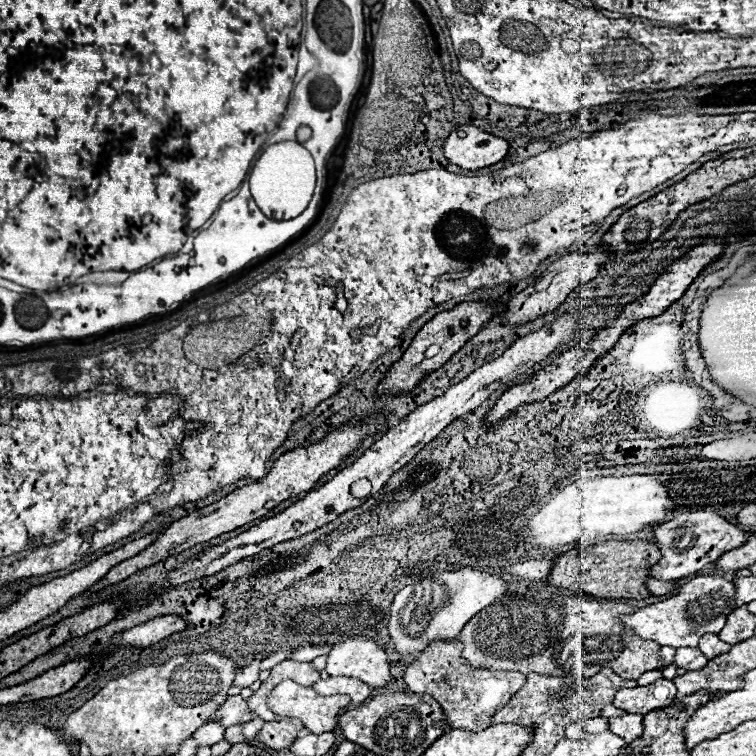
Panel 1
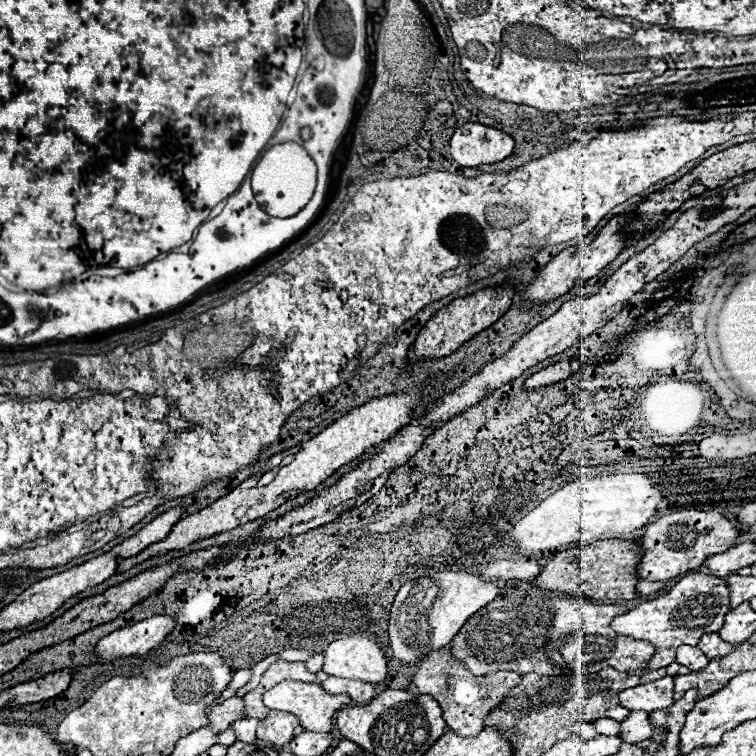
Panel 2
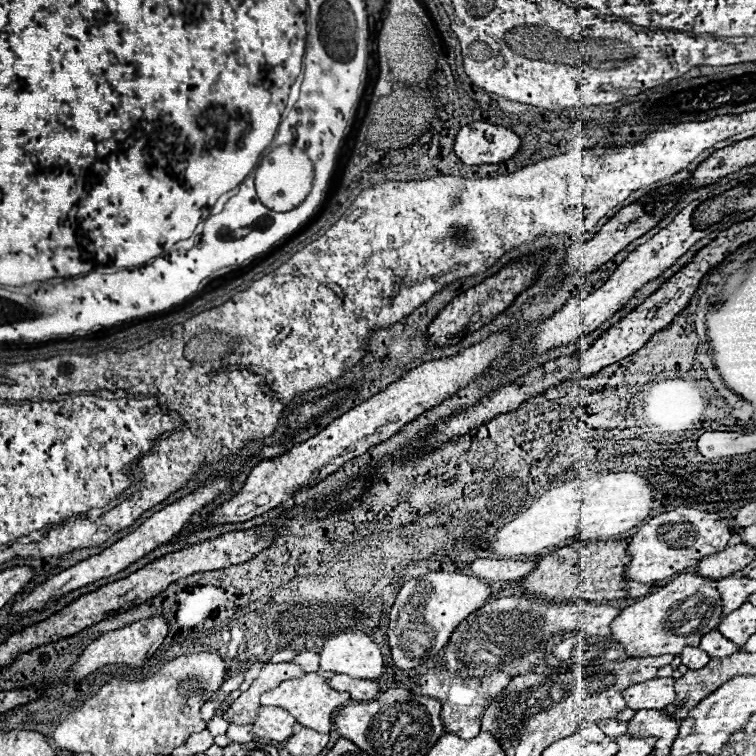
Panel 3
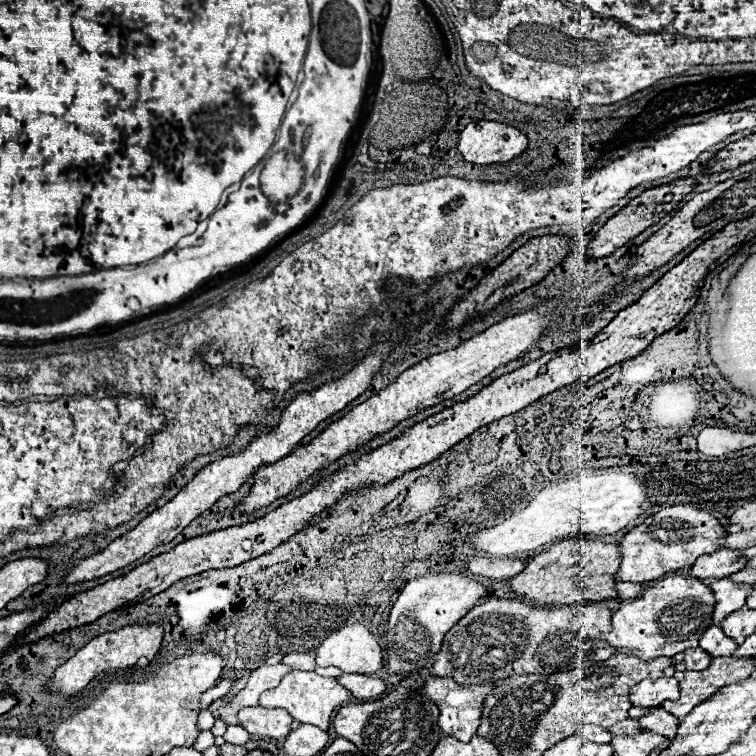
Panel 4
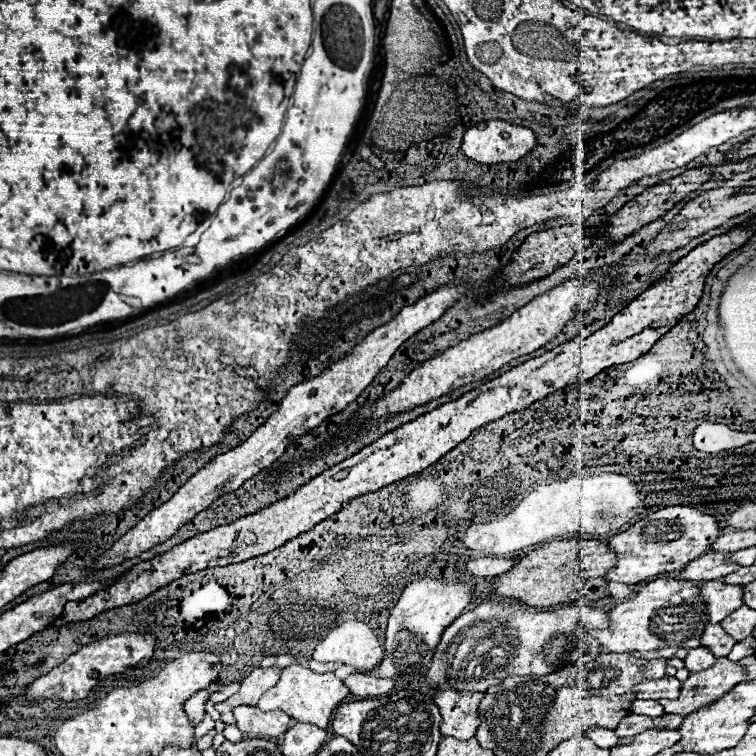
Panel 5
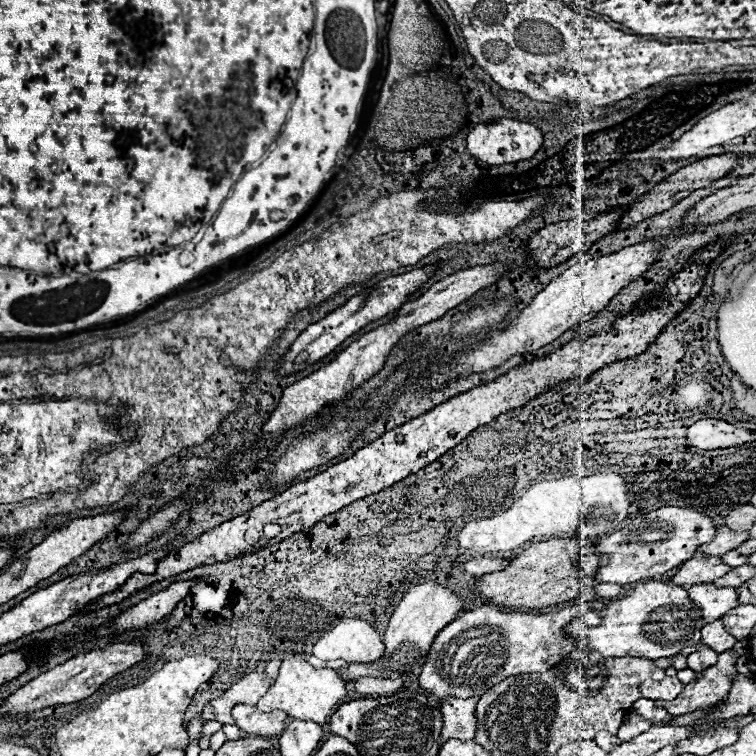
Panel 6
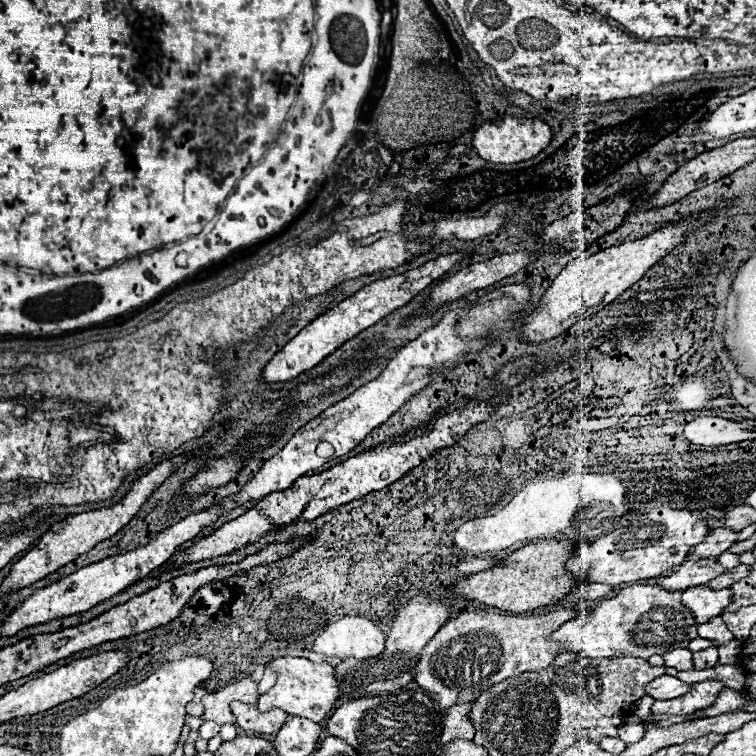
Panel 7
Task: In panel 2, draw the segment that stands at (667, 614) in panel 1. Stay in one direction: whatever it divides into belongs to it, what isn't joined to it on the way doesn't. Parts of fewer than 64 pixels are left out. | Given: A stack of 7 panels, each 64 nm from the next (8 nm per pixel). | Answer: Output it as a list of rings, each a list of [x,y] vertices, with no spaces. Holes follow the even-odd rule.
[[[694,572],[694,574],[682,576],[662,596],[640,602],[630,612],[616,616],[610,626],[616,630],[616,634],[624,634],[634,640],[650,642],[656,650],[678,648],[682,644],[696,646],[704,634],[720,630],[728,610],[730,610],[728,588],[726,588],[724,578],[714,578],[710,574]]]

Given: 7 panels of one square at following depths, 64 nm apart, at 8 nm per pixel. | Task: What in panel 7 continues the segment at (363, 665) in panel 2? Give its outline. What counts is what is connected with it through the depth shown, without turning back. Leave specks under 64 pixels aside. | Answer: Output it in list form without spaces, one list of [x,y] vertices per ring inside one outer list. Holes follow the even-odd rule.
[[[344,616],[324,628],[314,652],[336,658],[374,658],[386,650],[386,634],[364,616]]]

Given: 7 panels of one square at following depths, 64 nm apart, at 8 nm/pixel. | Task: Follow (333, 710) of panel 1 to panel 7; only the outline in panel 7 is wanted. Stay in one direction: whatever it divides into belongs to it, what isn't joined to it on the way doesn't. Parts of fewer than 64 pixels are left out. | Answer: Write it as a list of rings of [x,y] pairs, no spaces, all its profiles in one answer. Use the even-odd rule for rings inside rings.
[[[280,656],[280,658],[274,658],[270,666],[278,674],[278,678],[276,678],[276,684],[258,698],[258,710],[280,708],[286,714],[302,716],[312,722],[322,722],[324,716],[332,710],[334,702],[340,698],[338,680],[334,678],[334,666],[328,662],[316,664],[316,662],[310,662],[308,658]]]

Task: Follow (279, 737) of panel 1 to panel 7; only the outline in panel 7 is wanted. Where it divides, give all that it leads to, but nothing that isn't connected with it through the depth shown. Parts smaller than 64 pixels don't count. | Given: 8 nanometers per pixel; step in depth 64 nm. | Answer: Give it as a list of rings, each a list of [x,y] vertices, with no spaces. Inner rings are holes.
[[[232,702],[230,704],[234,716],[238,718],[238,726],[246,732],[260,732],[260,734],[276,734],[280,726],[288,720],[288,714],[280,708],[272,708],[268,712],[260,712],[256,704],[244,704],[244,702]]]

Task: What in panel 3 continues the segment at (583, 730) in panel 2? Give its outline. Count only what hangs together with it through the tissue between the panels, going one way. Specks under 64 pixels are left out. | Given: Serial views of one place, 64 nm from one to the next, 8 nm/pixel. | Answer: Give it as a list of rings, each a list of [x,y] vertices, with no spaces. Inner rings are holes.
[[[586,721],[579,725],[578,733],[584,735],[584,738],[589,742],[602,742],[606,738],[606,734],[602,732],[599,726]]]

